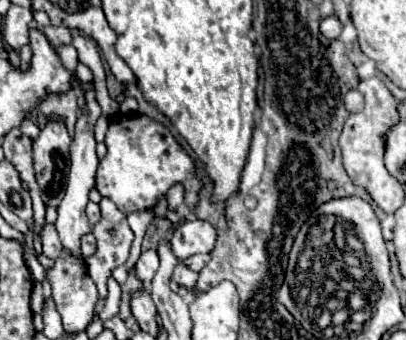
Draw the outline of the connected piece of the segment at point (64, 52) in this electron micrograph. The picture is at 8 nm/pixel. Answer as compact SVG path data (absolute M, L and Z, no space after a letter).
M58 45L58 55L62 59L62 63L66 63L66 67L70 67L70 71L76 71L76 63L78 63L78 53L72 45Z

